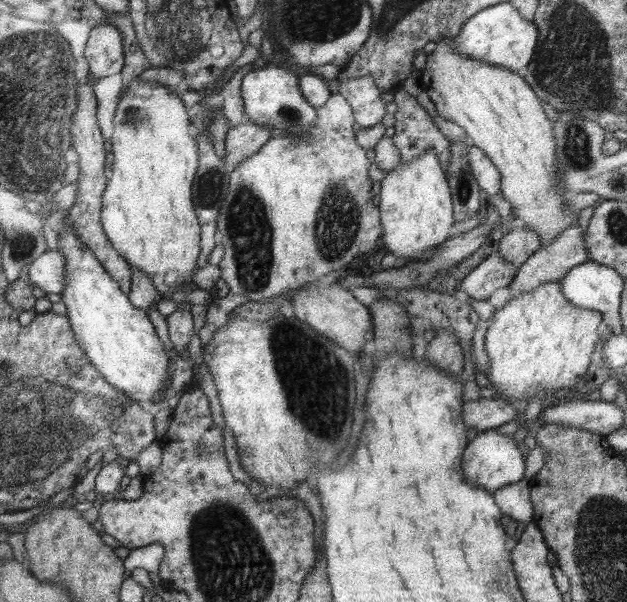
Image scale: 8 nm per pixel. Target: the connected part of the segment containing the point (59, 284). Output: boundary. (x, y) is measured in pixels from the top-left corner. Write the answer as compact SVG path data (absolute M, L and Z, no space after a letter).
M46 249L28 265L27 273L32 285L43 293L62 293L66 285L64 254L57 249Z

